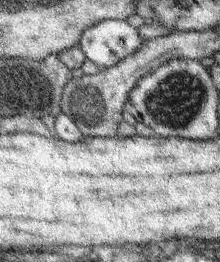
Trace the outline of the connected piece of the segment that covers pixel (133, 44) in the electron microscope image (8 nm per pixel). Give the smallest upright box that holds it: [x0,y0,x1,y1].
[80,20,146,68]

